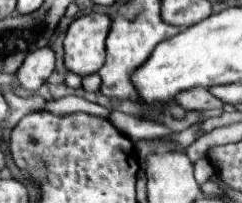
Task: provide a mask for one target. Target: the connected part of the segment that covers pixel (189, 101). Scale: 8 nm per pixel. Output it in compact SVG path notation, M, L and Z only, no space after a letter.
M193 87L175 95L175 103L187 111L203 111L203 109L221 109L225 103L211 95L207 87Z

